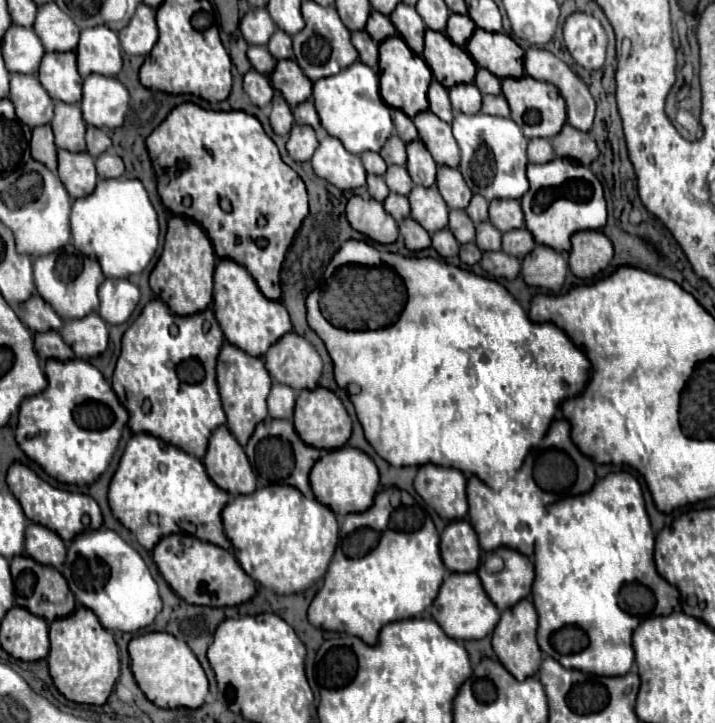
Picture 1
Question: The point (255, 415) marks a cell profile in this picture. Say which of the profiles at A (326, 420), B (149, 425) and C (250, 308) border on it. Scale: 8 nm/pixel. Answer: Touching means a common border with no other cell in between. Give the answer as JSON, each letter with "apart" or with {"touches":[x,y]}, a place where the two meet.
{"A":"apart","B":{"touches":[217,384]},"C":{"touches":[242,350]}}

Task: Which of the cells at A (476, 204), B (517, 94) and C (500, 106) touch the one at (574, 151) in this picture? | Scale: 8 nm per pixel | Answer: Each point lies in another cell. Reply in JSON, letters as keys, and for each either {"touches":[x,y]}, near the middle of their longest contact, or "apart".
{"A":"apart","B":{"touches":[559,131]},"C":"apart"}

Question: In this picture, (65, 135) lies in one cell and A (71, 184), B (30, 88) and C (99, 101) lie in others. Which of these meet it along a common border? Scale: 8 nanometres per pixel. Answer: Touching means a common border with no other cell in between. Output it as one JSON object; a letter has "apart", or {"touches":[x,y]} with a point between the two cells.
{"A":{"touches":[71,151]},"B":{"touches":[53,112]},"C":{"touches":[82,116]}}

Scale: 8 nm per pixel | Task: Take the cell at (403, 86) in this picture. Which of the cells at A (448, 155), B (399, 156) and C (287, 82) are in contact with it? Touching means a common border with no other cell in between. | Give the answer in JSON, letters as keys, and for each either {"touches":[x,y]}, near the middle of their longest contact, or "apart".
{"A":{"touches":[420,111]},"B":"apart","C":"apart"}

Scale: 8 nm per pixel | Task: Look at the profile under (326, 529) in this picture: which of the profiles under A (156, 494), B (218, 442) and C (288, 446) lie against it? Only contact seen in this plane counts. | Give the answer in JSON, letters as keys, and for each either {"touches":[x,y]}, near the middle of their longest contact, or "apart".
{"A":{"touches":[223,525]},"B":{"touches":[243,494]},"C":{"touches":[288,485]}}

